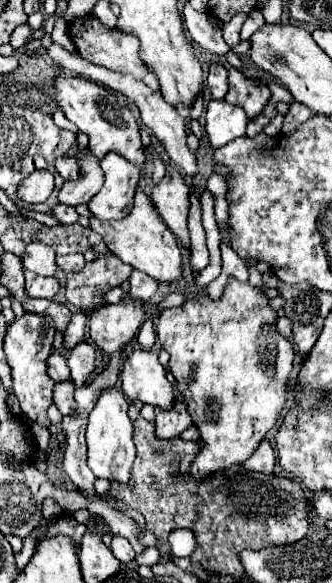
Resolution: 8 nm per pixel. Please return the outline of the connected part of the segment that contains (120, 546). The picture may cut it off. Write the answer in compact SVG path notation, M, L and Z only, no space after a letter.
M113 536L111 552L115 554L115 558L117 558L119 562L125 562L125 564L135 560L135 550L133 550L133 546L129 544L129 540L123 538L123 536Z

